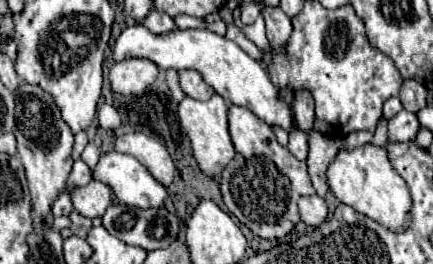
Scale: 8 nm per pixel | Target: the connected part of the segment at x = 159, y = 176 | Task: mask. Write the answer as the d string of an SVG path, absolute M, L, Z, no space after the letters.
M125 133L117 137L115 151L133 155L143 167L149 169L149 173L161 185L167 187L173 183L173 175L175 175L173 159L169 157L167 149L157 139L143 133Z

